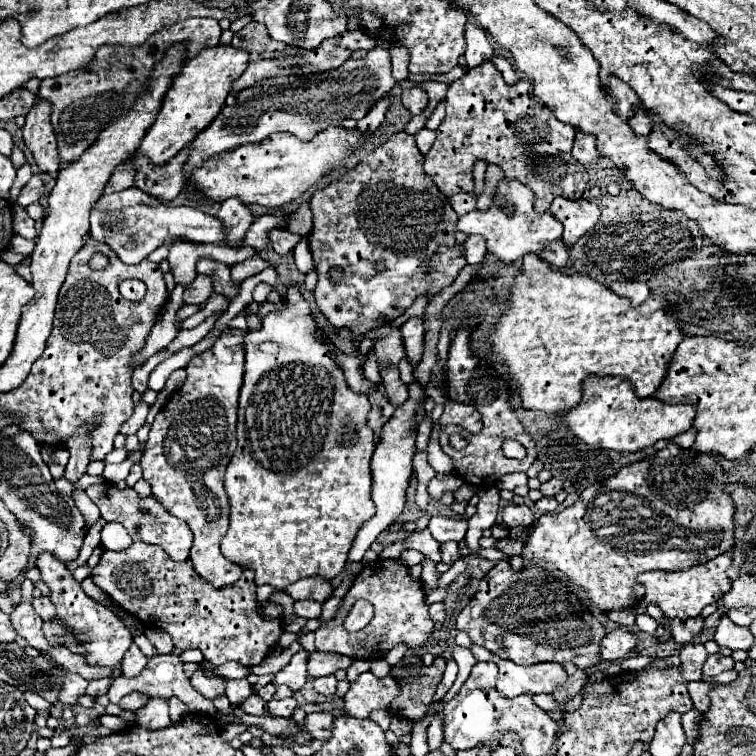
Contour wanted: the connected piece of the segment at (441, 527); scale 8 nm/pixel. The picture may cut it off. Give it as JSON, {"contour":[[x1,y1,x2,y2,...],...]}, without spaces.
{"contour":[[433,516,429,522,429,530,437,542,447,542,447,540,463,540,467,532,467,520,455,520,447,516]]}

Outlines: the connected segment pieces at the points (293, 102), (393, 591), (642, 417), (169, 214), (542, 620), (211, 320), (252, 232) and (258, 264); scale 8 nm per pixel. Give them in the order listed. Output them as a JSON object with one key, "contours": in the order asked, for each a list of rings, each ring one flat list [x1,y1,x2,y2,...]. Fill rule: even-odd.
{"contours":[[[373,48,361,60,349,58,341,68,309,76,275,76,259,80,259,84,241,90,235,106,225,106,221,114,205,128,193,142,189,162,185,164,185,178,193,168,199,168,215,154,227,152,239,144,261,142,275,132,289,132,299,140,311,140,327,126,339,126,345,118,359,120,383,94,395,86,391,76,389,50]],[[379,558,365,564,365,568,357,574,335,620,315,630,315,646,323,652,337,652,359,660,379,660,397,644,407,644,409,648,425,646,431,632,433,620,429,618,429,604,425,602,425,592,419,578,411,576,409,566,405,562],[359,598,365,598,375,606,375,616,367,628,351,634,343,628,343,622,347,618,347,604,355,604]],[[617,376,587,378,583,384,583,400,565,414,565,424,579,436,585,444,619,450,637,452,653,446,659,440,671,440,673,436,687,432,695,420,695,406,691,404,665,404,657,398,639,398,629,380]],[[127,188,123,192,101,196,91,210,89,236,105,242,123,264,139,264,167,238,177,236,185,236,191,242,199,244,225,244,225,234,219,218,191,206,171,206,167,202,157,202,157,198,141,192,139,188]],[[501,560,483,578,471,604,457,616,457,630,467,632,473,644,515,664,573,662,579,670,603,662,599,642,607,634,593,604,581,598,575,588,569,588,541,566,529,566,517,572,507,560]],[[225,310,213,312,205,322,201,322,199,326,191,328,191,330,179,330,177,336,175,336,175,340,167,346,167,350,169,350,171,354,175,354,175,352,179,352,179,350,183,350,183,348,187,348,187,346,195,346,199,340,203,340,203,338,209,334,209,330,215,326,217,318,219,318,223,312,225,312]],[[261,216,261,218,257,218,251,224,251,228,249,228,249,232,247,232,245,240,243,240,243,246,251,246,251,248,267,246,269,244,267,230,269,228,279,228,285,222,287,222,287,216]],[[255,254,253,258,247,258,245,262,239,262,231,268,231,280,233,284,239,286,243,280,247,280,249,276,255,276,255,272,261,272,265,268,269,268,269,262,265,262,259,254]]]}

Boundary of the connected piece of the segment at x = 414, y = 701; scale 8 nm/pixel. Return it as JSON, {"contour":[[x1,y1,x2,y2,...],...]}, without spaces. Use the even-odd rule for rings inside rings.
{"contour":[[435,658,431,666,415,664,415,666,393,666,391,676,397,678,401,686,401,694,391,702,391,712,395,716,407,718,411,722,423,720,429,702,441,682,441,676,445,672,445,660]]}

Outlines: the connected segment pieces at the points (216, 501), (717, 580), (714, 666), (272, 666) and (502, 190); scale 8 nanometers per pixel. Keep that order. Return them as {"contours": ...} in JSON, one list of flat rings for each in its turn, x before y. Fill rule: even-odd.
{"contours":[[[225,332,213,348,191,358,185,368,187,380,155,416,141,458,143,478,151,484,157,502,171,516,185,520,195,534,191,548,195,572,217,588,237,582,243,574,243,568,229,562,219,550,221,538,229,528,229,500,223,488,223,474,237,446,237,398,245,370,243,336,245,332]],[[721,554,713,560,709,560,707,564,699,564,695,568,687,568,687,570,679,570,679,572,663,572,663,570,653,570,653,572,645,572,639,574,639,582,645,586,645,598,643,602,637,606,637,612,645,612,647,604,657,604,661,608,661,612,665,614,665,618,679,618,679,620,687,620,687,618,695,618,701,614,701,610,713,602,719,600,719,596,723,596,725,592,731,590,731,580,727,576,727,568,731,566,731,554]],[[711,654,711,656,707,658,707,662,703,664,703,674,713,678,713,676,721,674,723,670,733,670,733,666,735,666,735,660,733,660,733,658,721,656,721,654]],[[291,646,291,648,287,648,287,650,283,650,279,656,267,656,261,664,257,664,255,668,249,668,253,674,257,674,257,676,261,676,261,674,277,674,279,670,283,670,287,664,289,664,289,660,291,660,291,656,297,652,297,646]],[[501,180,499,182,499,192,495,196,495,204,487,212,473,210,473,212,461,216,459,222,457,222,457,230,465,232,465,234,481,234,485,238,487,250,491,254,495,254,493,246,509,246,511,254,507,256,507,260,515,262,515,260,521,260,529,252,539,254,549,242,559,240,561,232,563,232,563,226,559,226,559,220,555,220,549,212,539,214,539,212,533,210,533,192,527,186,519,184,517,180],[505,200,513,202,513,206,515,206,515,214,511,218,501,208,501,204]]]}

